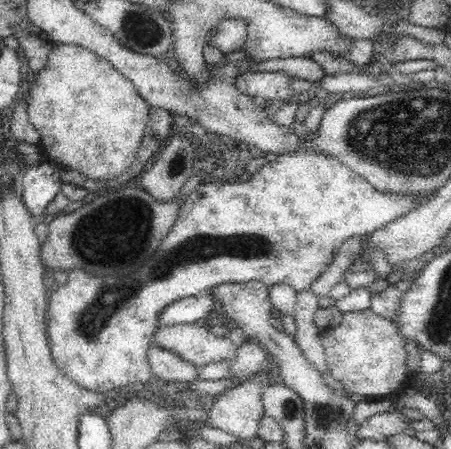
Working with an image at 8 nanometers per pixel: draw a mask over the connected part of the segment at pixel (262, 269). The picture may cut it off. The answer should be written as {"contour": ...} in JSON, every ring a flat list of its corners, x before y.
{"contour":[[302,151,295,155,278,155,276,161,270,161,258,172,252,173,248,182,226,182,224,177,215,180,204,180,196,189,187,197,185,203,179,208,177,222,169,230,169,233,161,242,160,248,156,254,143,264,143,267,136,274,125,277,92,277,86,275,80,269,73,270,68,273,68,282,64,286,58,286,56,290,50,294,49,303,47,304,47,339,51,348,51,353,56,366,66,374,68,378,72,378,76,384,82,388,94,392,108,392,109,390,118,388,119,386,128,386,134,382,146,383,153,375,149,360,148,351,155,344,154,336,156,329,156,318,162,312,162,308,166,308,168,304,172,304,174,300,191,297,203,290,210,290,218,284,224,282,250,282,260,281,266,286,286,283,286,285,294,288,297,293,310,290,310,284,319,278,326,269,332,264,333,258,338,254,340,246,349,238,360,238,370,236,375,230,380,230,384,226,390,225,397,217,405,215,411,211,414,201,406,195,390,195,382,196,378,194,366,180,362,180,356,173,348,170,346,166,339,163,332,157,324,157,324,155,314,155,314,151]]}

